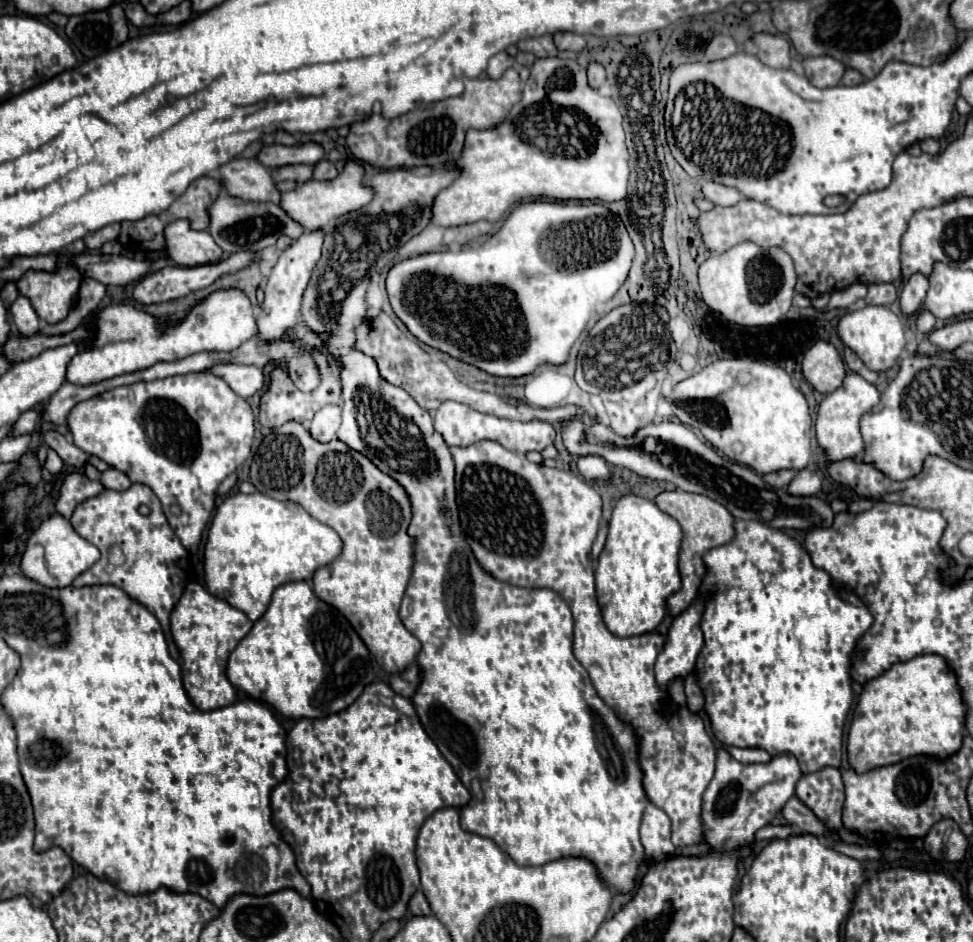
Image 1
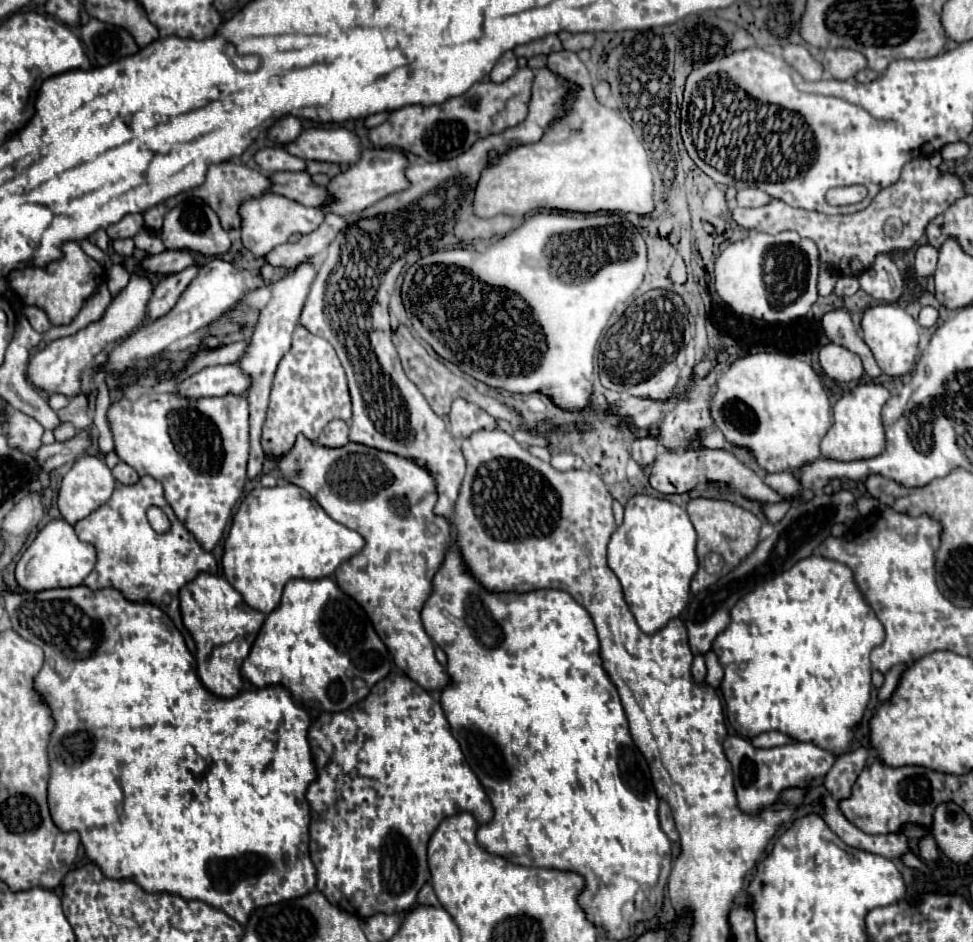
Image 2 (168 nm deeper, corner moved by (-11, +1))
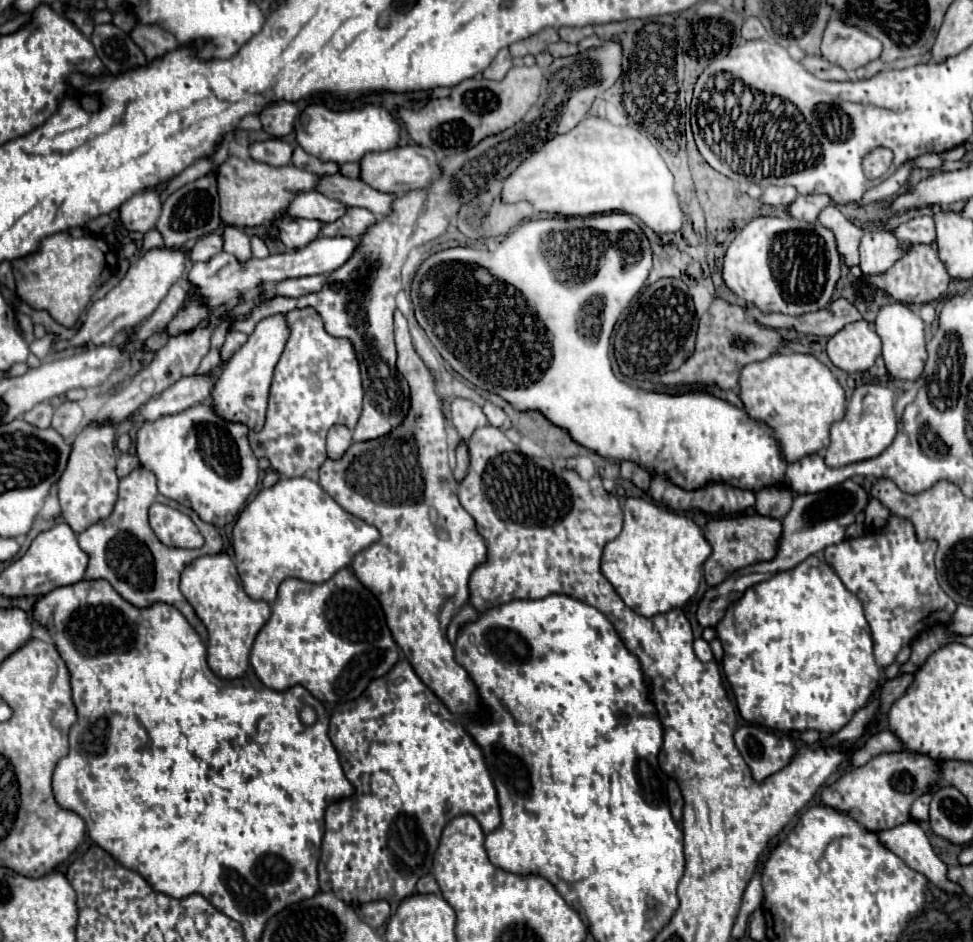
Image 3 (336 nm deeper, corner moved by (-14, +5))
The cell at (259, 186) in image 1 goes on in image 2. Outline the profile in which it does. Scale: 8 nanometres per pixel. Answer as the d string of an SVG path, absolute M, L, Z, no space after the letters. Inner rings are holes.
M273 172L271 192L291 198L303 206L319 206L327 200L325 188L313 184L307 172Z

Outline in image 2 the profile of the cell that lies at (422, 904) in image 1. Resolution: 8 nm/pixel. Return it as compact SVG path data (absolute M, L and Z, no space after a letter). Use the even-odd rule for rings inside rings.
M425 884L425 886L419 890L417 902L423 904L423 906L439 906L439 900L437 900L437 896L435 896L431 884Z

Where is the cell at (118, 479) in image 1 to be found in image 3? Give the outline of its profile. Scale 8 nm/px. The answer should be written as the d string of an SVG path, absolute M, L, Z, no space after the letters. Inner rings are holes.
M126 452L126 454L120 454L120 456L118 456L116 474L118 474L120 478L124 478L124 476L128 476L132 470L136 470L138 466L140 466L140 462L138 462L138 458L136 458L134 454L130 454L130 452Z

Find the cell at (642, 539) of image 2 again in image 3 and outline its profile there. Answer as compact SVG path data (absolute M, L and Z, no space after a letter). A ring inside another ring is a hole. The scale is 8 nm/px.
M628 498L624 502L624 528L622 532L604 546L602 554L602 574L616 588L620 598L638 614L650 618L664 614L672 608L682 608L698 590L702 580L702 564L710 556L712 548L706 542L702 530L694 524L692 518L672 512L668 508L650 504L642 498Z

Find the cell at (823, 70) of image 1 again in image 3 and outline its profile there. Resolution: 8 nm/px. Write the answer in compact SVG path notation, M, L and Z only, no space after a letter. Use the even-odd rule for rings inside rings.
M830 18L820 50L826 60L844 68L846 72L852 72L880 58L882 42L878 42L878 38L870 38L870 34L858 30L858 26L846 24L842 18Z

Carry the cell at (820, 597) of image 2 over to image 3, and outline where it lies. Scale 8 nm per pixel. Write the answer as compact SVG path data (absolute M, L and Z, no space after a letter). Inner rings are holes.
M816 556L806 558L804 562L800 562L798 566L776 574L774 578L766 580L766 582L758 582L758 586L750 586L750 590L746 590L746 594L742 594L742 598L738 598L738 602L732 602L726 608L724 618L718 622L716 626L716 634L722 642L724 648L724 658L722 658L722 670L726 674L726 680L732 686L734 698L736 698L736 706L740 716L746 722L756 722L762 726L768 726L772 730L784 730L784 732L804 732L804 730L818 730L824 736L836 734L838 730L842 730L842 726L846 726L846 722L850 722L850 718L868 704L868 700L874 696L878 682L880 682L880 666L874 660L872 654L872 632L870 626L864 618L864 608L862 608L862 600L852 594L850 590L846 590L846 586L842 584L842 580L836 576L836 572L820 562Z

